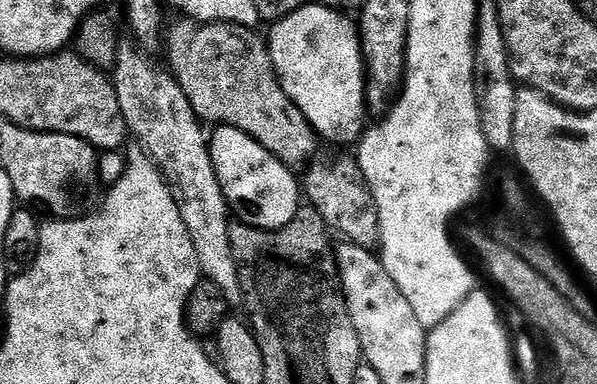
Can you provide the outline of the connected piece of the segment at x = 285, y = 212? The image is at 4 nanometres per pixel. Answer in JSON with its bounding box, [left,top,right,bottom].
[210,126,302,230]

